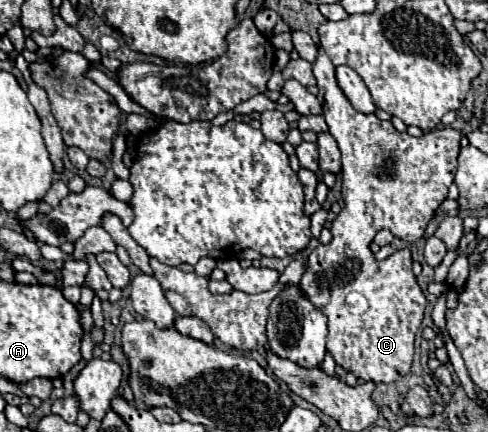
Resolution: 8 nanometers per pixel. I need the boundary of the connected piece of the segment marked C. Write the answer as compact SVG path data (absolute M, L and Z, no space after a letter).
M318 47L318 55L312 63L312 69L320 89L318 101L322 103L322 115L342 153L344 207L332 221L332 241L328 245L316 247L316 257L312 257L310 253L308 269L302 275L300 287L304 289L306 297L328 317L330 333L326 349L334 355L336 363L354 373L358 379L394 383L410 371L414 355L414 335L422 323L426 299L422 289L416 285L412 267L406 267L402 263L398 263L398 267L390 267L396 263L388 263L388 267L384 267L384 261L374 259L370 243L374 241L374 235L380 229L388 229L395 237L408 242L416 242L422 237L422 223L428 223L432 219L440 203L448 197L450 185L454 183L462 133L458 133L456 129L436 129L422 137L400 133L394 129L390 121L380 121L376 115L364 115L352 107L352 103L340 91L334 77L334 65L322 47Z

